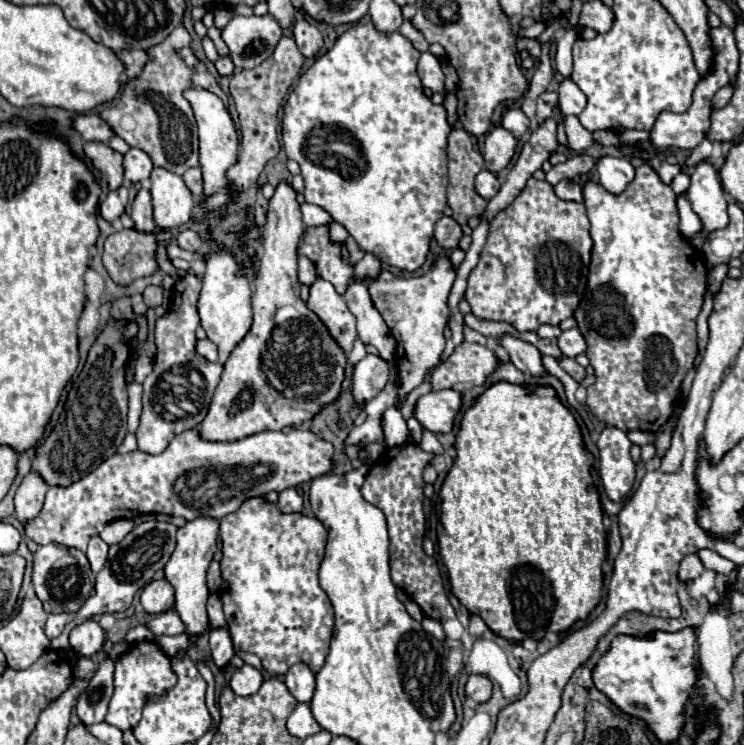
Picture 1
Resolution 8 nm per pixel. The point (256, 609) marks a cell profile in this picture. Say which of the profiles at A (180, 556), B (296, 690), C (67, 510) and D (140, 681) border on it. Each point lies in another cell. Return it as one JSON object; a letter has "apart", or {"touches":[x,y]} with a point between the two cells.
{"A":{"touches":[219,528]},"B":{"touches":[296,663]},"C":{"touches":[241,505]},"D":"apart"}

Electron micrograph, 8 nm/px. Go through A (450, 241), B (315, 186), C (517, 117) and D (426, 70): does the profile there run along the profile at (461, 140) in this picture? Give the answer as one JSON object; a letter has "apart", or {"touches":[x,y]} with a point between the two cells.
{"A":{"touches":[455,220]},"B":{"touches":[447,166]},"C":"apart","D":"apart"}

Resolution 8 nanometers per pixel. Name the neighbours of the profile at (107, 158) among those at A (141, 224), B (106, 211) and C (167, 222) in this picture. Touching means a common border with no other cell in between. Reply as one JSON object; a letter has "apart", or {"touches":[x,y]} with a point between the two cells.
{"A":"apart","B":{"touches":[118,187]},"C":"apart"}

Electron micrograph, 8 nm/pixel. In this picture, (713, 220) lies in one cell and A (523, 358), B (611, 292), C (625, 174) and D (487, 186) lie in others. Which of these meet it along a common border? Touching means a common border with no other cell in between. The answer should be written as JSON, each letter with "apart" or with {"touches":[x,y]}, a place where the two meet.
{"A":"apart","B":{"touches":[693,245]},"C":"apart","D":"apart"}

